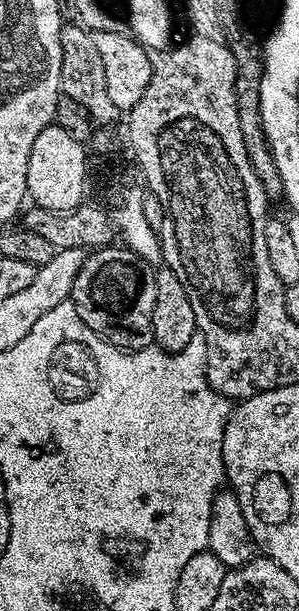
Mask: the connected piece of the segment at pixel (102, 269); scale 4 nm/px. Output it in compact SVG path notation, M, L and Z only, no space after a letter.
M107 246L91 251L85 257L83 268L76 276L75 285L72 286L69 299L74 301L76 312L82 320L87 321L95 330L110 328L109 335L121 347L127 350L149 348L154 344L154 331L152 330L152 310L156 310L156 268L144 258L138 256L132 249L119 246Z

